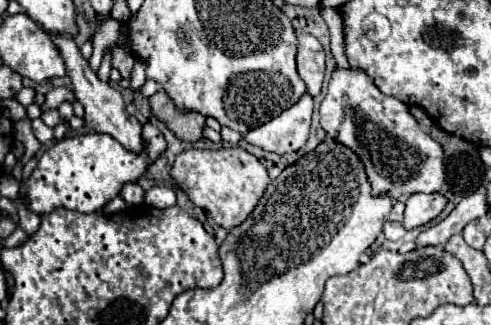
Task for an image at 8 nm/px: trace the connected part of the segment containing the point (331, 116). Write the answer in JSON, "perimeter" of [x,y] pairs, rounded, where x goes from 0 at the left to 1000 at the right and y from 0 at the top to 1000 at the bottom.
{"perimeter":[[[682,212],[650,348],[662,409],[711,452],[739,502],[760,606],[792,600],[813,618],[841,594],[894,594],[906,569],[898,446],[853,397],[825,317],[780,292],[743,218]]]}

